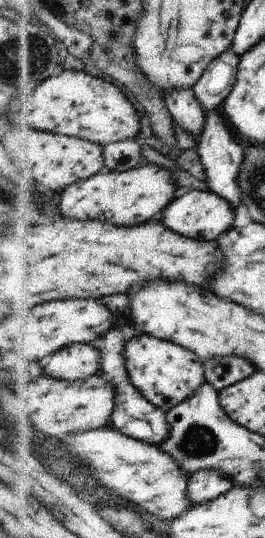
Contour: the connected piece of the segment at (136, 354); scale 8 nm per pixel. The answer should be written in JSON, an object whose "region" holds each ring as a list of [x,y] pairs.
{"region":[[[143,333],[127,343],[124,354],[128,359],[127,367],[135,387],[140,389],[149,401],[162,407],[167,413],[193,397],[208,381],[206,362],[199,357],[199,354],[171,340]]]}

